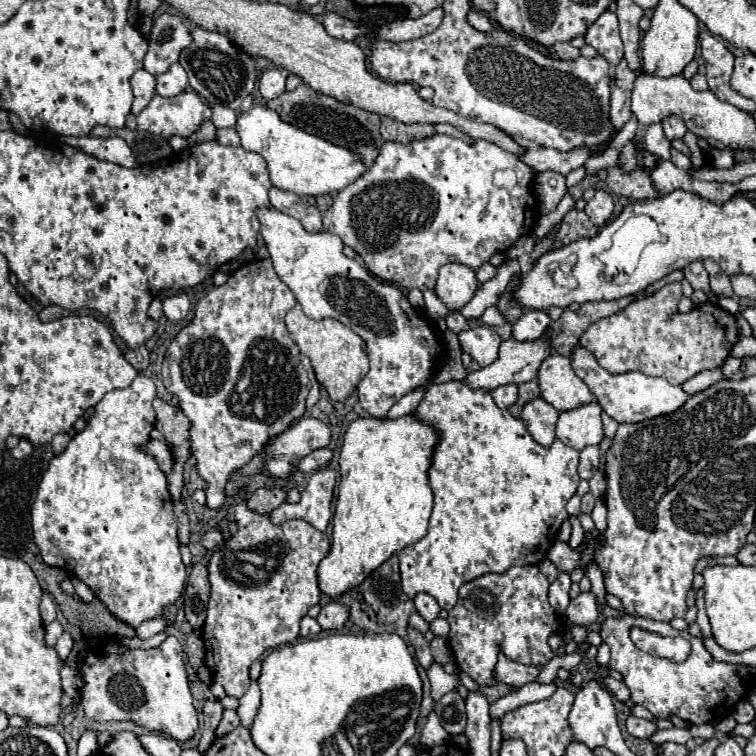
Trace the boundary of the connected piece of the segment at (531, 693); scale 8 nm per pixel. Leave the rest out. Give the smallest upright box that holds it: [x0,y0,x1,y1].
[490,681,556,719]

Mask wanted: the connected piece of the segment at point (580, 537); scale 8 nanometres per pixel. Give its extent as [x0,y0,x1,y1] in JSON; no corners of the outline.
[570,517,584,549]

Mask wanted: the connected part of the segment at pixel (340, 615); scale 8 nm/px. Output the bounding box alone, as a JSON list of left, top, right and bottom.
[316,599,350,631]

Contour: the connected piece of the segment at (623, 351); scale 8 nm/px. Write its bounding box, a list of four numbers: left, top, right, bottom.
[580,283,738,385]

